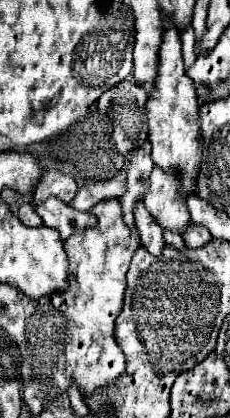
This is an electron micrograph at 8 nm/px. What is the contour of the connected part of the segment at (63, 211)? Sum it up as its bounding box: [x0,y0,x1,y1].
[34,196,96,240]

